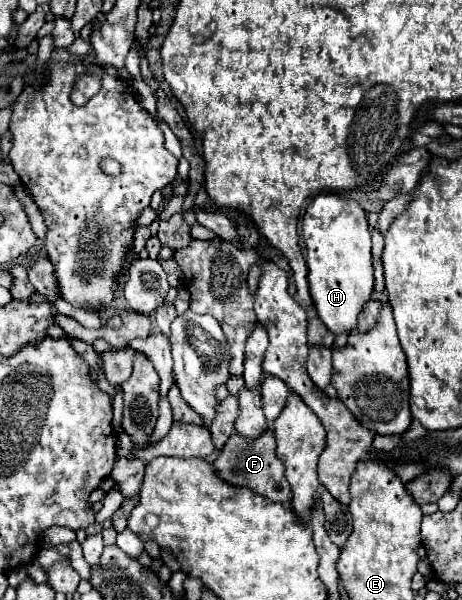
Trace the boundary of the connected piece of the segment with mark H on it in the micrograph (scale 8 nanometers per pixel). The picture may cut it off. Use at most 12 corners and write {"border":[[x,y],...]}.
{"border":[[315,196],[303,216],[309,294],[335,336],[373,294],[363,208]]}

